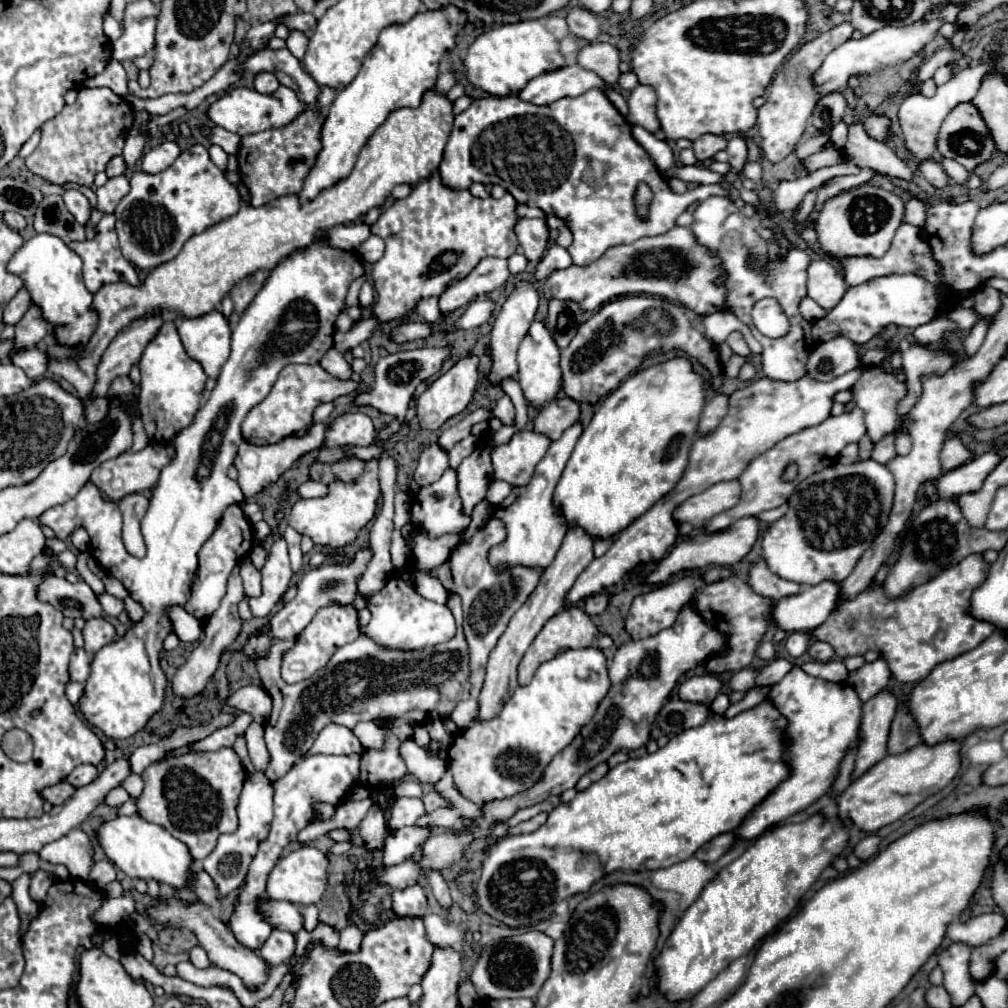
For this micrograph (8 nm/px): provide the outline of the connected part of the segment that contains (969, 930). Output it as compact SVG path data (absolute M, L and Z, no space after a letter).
M985 913L971 917L967 921L951 921L947 925L945 937L953 943L965 943L969 947L977 947L999 935L1007 927L1007 919L999 913Z

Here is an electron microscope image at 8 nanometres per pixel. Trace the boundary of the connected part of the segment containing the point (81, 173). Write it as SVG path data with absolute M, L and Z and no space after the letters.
M109 87L79 89L77 101L65 105L59 115L43 123L41 141L37 149L25 159L31 173L43 177L49 183L79 183L89 187L95 173L105 171L111 157L121 155L125 143L125 131L131 129L133 107Z

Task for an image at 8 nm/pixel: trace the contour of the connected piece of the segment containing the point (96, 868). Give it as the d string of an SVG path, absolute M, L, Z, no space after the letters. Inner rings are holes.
M97 861L91 869L89 883L97 889L103 889L111 881L115 881L115 865L111 861Z

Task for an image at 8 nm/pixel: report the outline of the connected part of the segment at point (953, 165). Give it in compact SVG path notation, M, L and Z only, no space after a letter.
M943 159L943 169L945 169L945 173L955 181L955 183L967 183L967 179L969 179L969 171L961 165L961 163L957 163L957 161L953 161L953 159Z

